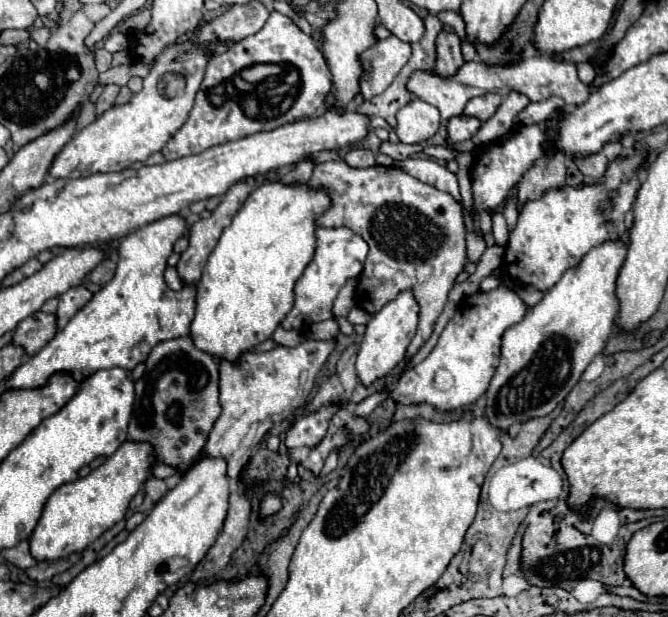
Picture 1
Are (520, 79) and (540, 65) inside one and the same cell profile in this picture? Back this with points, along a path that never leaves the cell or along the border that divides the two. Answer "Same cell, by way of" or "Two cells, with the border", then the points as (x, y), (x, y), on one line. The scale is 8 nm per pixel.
Same cell, by way of (527, 69)

